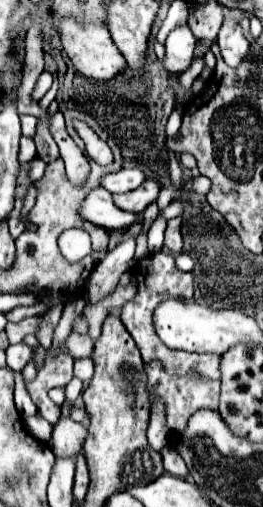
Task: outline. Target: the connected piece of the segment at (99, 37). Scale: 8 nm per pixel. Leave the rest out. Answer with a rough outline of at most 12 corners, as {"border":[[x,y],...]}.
{"border":[[64,18],[60,40],[74,68],[106,82],[126,60],[104,26]]}

